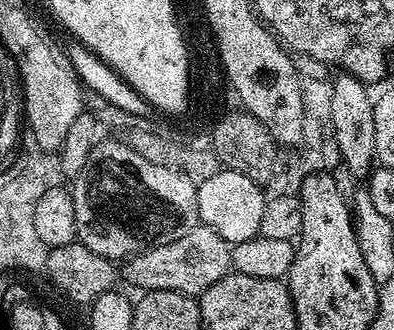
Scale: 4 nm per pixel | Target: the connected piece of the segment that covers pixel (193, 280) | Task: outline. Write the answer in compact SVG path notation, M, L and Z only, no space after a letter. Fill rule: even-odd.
M200 225L194 227L189 233L185 233L185 237L177 237L177 241L148 247L146 251L131 256L125 263L127 279L133 286L140 287L140 292L143 293L148 291L176 291L182 295L198 297L213 285L217 285L217 281L224 279L232 270L231 248L232 244L226 243L220 235L213 233L213 229Z

